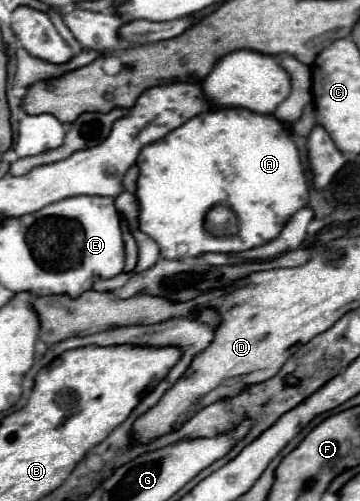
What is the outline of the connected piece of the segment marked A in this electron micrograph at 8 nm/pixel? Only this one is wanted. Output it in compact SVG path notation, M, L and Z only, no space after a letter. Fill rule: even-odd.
M214 109L204 111L176 131L168 133L160 143L152 143L140 151L140 177L136 197L140 201L140 231L156 239L162 257L178 259L178 245L186 245L186 255L198 253L238 253L268 243L280 233L280 223L308 203L306 177L300 165L298 149L290 131L272 115L252 113L248 109ZM224 205L238 217L238 233L216 237L206 231L204 221L210 207Z

